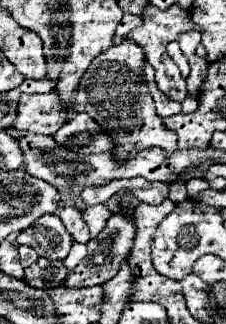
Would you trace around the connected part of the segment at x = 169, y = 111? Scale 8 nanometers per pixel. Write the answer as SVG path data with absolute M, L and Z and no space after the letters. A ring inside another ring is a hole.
M145 63L145 77L147 77L147 83L149 83L149 93L155 101L155 107L157 107L157 113L161 113L161 117L167 117L167 115L175 115L175 113L181 113L181 103L169 99L167 95L163 95L159 89L157 89L157 83L153 79L153 67L149 63Z

